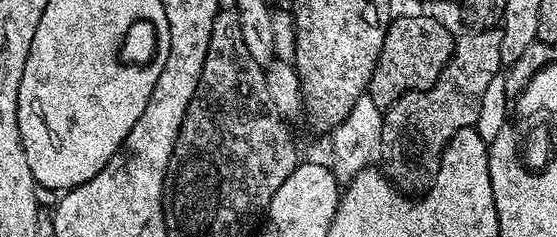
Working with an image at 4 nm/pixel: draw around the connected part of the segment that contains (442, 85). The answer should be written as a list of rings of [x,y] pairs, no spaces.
[[[501,28],[483,33],[466,31],[463,34],[455,40],[453,55],[433,87],[405,93],[385,110],[380,161],[384,174],[401,192],[420,193],[429,188],[438,173],[447,144],[456,131],[473,128],[477,124],[484,94],[492,79],[501,74]]]

